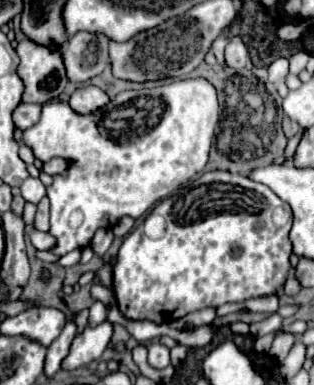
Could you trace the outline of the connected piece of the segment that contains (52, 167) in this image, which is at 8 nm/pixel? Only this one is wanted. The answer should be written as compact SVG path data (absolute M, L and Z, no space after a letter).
M53 158L49 162L43 162L41 170L47 172L47 174L51 174L51 176L55 176L55 174L61 174L65 168L67 168L67 162L63 158Z

